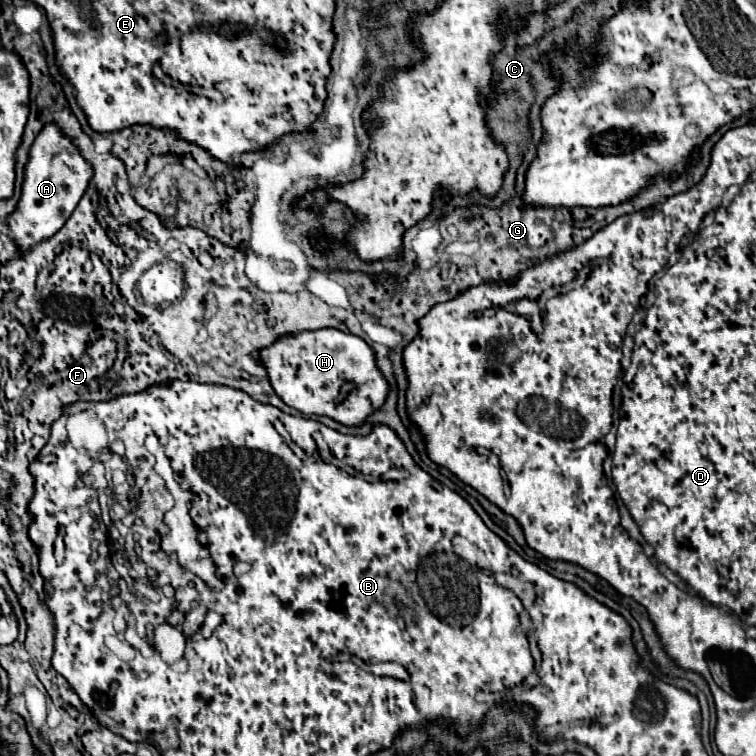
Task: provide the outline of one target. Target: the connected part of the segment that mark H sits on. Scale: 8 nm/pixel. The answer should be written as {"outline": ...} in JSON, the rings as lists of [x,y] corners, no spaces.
{"outline":[[[319,328],[319,330],[303,330],[287,336],[279,336],[275,344],[259,350],[259,360],[267,372],[267,378],[275,390],[275,394],[291,408],[301,414],[317,414],[329,416],[345,426],[357,426],[365,422],[365,418],[375,412],[387,396],[387,382],[375,366],[373,350],[359,336],[345,334],[335,328]]]}

